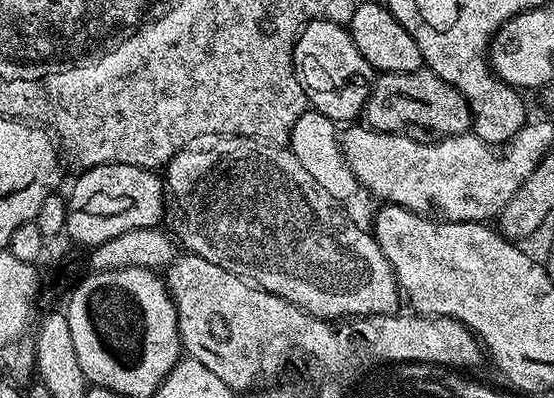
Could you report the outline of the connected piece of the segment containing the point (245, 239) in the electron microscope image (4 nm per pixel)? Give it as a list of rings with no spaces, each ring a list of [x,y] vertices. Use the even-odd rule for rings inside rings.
[[[219,136],[217,140],[213,143],[215,145],[210,145],[207,149],[194,149],[198,147],[187,147],[181,149],[169,163],[164,166],[164,184],[168,190],[169,196],[172,198],[173,204],[174,201],[178,204],[178,209],[182,212],[182,222],[178,225],[178,233],[176,232],[177,240],[180,242],[181,248],[182,245],[183,250],[189,251],[193,256],[199,257],[200,259],[208,259],[208,263],[216,263],[216,267],[224,267],[228,271],[232,271],[232,275],[236,275],[237,277],[242,277],[246,281],[249,281],[250,284],[258,286],[258,288],[263,289],[264,291],[268,291],[272,295],[276,295],[280,299],[284,299],[288,303],[292,303],[295,305],[297,309],[303,309],[305,313],[310,314],[311,317],[321,317],[331,323],[337,322],[337,317],[354,317],[353,319],[365,319],[368,317],[377,317],[379,315],[390,315],[395,312],[394,309],[398,305],[398,297],[400,301],[400,290],[398,288],[398,280],[396,279],[396,275],[394,274],[394,267],[388,263],[388,259],[384,255],[384,251],[380,251],[380,247],[378,246],[378,241],[375,239],[373,232],[361,229],[360,226],[357,225],[356,222],[353,221],[352,218],[349,217],[348,214],[345,213],[343,206],[332,199],[332,195],[328,195],[328,191],[324,191],[324,187],[320,187],[320,183],[316,183],[316,179],[312,179],[312,175],[308,175],[308,171],[302,164],[300,164],[300,159],[296,159],[296,155],[293,151],[288,147],[283,147],[281,145],[268,145],[265,141],[257,141],[255,137],[224,137]]]

